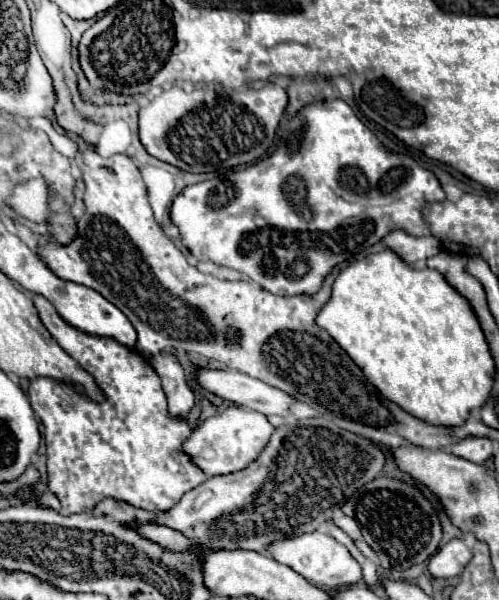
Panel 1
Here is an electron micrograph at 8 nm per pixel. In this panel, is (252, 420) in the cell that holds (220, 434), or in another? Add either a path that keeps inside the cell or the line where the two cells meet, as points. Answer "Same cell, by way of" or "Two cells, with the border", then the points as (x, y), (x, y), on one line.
Same cell, by way of (228, 430)

